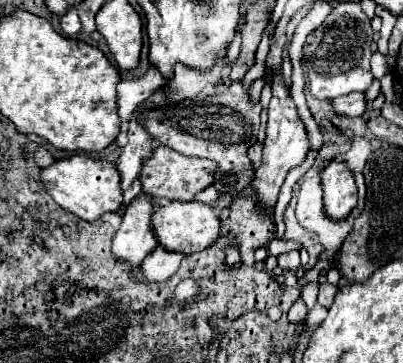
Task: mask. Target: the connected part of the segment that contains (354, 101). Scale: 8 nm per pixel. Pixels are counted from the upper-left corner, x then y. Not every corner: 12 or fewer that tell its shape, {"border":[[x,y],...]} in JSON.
{"border":[[346,94],[332,100],[332,110],[346,118],[366,112],[364,94]]}

